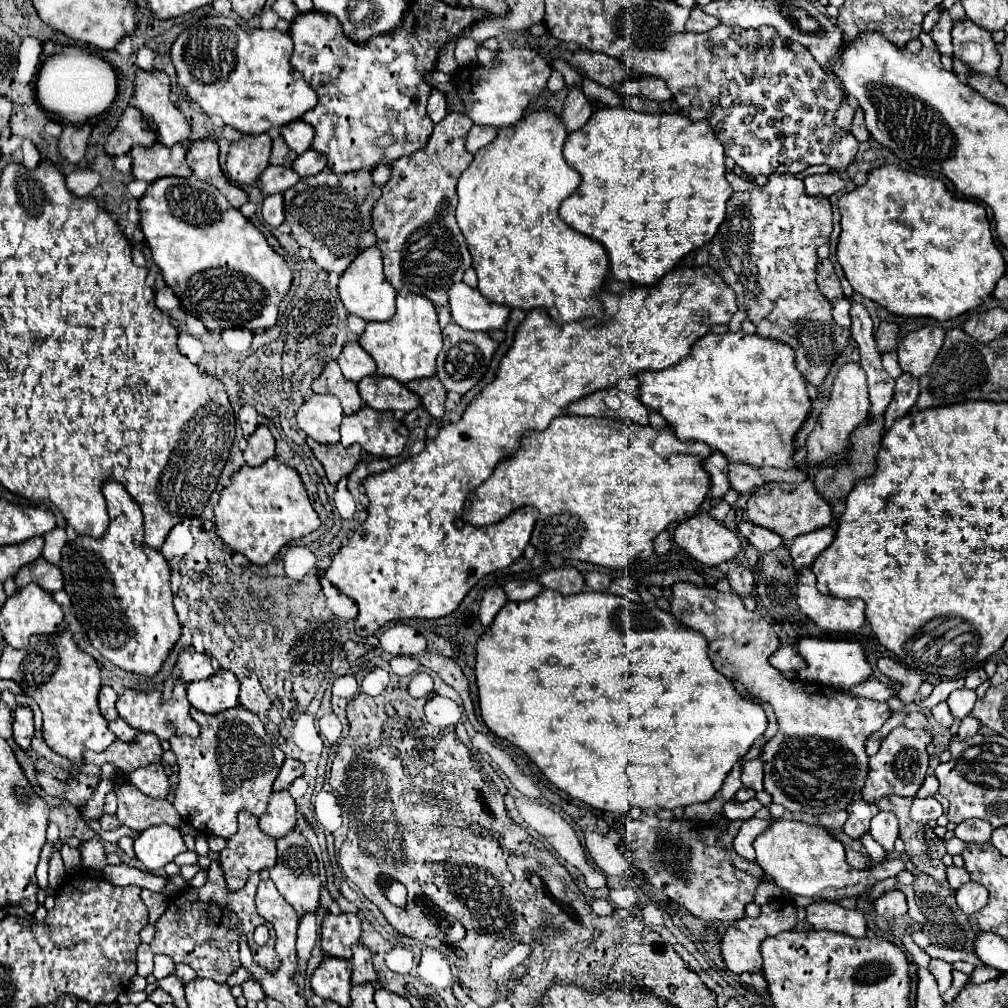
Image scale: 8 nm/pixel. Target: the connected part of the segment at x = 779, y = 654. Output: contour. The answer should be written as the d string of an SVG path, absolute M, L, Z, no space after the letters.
M780 647L770 657L770 665L776 667L778 671L800 671L806 667L806 661L802 659L796 647Z

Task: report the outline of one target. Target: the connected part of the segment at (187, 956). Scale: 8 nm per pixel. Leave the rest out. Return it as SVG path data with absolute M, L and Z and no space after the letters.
M212 861L204 887L200 889L190 887L170 895L168 899L170 907L156 923L156 935L150 943L152 953L164 953L174 963L188 963L198 977L208 977L218 983L226 983L226 979L240 967L238 959L240 935L246 935L250 939L252 929L256 929L260 923L266 923L254 909L258 881L260 875L254 873L244 889L232 893L224 883L220 863Z

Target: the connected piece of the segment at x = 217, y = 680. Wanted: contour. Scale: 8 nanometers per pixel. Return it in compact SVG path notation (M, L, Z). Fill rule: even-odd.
M218 669L212 677L188 685L188 701L194 709L216 715L238 705L240 683L232 671Z

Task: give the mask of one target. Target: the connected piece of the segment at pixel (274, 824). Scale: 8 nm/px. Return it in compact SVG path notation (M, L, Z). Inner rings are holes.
M288 791L272 793L266 813L260 817L260 829L278 839L296 827L296 803Z

